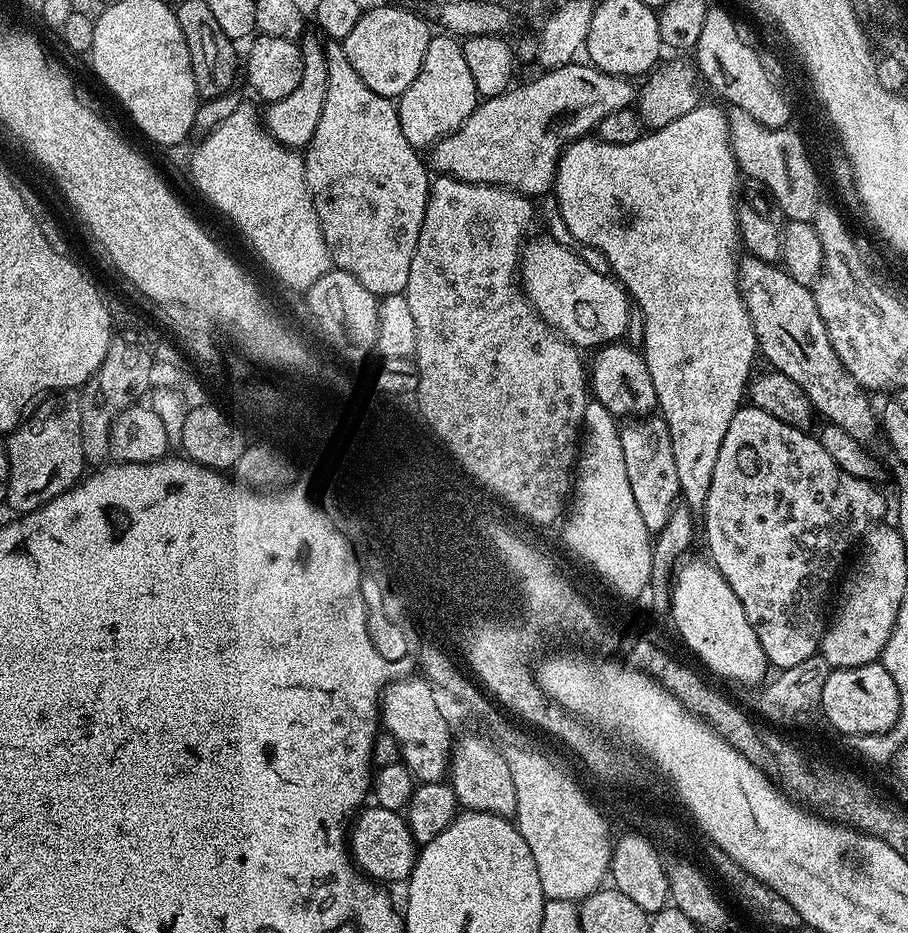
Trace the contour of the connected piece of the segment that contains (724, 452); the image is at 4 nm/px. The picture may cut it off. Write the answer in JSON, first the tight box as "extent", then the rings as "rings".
{"extent":[702,406,884,670],"rings":[[[742,406],[734,414],[734,418],[730,418],[730,430],[726,430],[726,438],[722,438],[722,450],[718,450],[718,463],[714,465],[714,478],[710,482],[710,494],[706,494],[706,502],[702,509],[704,515],[704,536],[708,539],[708,552],[711,563],[715,564],[716,569],[722,574],[722,578],[726,578],[726,582],[730,586],[730,590],[734,590],[734,594],[738,594],[738,602],[742,602],[742,610],[746,610],[746,618],[750,622],[750,626],[754,630],[754,634],[758,636],[758,642],[762,644],[762,650],[766,654],[769,665],[773,669],[783,670],[790,666],[798,666],[798,662],[806,662],[806,658],[817,655],[820,651],[820,639],[824,637],[826,627],[826,617],[828,612],[828,595],[832,592],[832,583],[836,580],[836,575],[840,572],[840,567],[844,564],[844,559],[848,556],[848,551],[852,547],[859,545],[864,537],[868,534],[868,529],[873,527],[874,522],[881,519],[880,516],[884,512],[884,500],[878,493],[872,489],[873,485],[862,478],[854,478],[854,474],[846,474],[846,470],[842,470],[842,466],[838,466],[838,462],[834,462],[834,458],[830,458],[830,454],[826,454],[826,450],[822,447],[819,439],[815,435],[807,436],[809,433],[802,428],[795,428],[786,422],[782,422],[778,418],[774,418],[774,414],[770,414],[766,410],[758,410],[751,406]]]}

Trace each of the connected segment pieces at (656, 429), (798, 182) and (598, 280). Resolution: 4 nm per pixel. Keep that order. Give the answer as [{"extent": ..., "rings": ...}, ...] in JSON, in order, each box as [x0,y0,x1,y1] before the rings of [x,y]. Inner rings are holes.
[{"extent":[620,414,681,534],"rings":[[[656,414],[647,418],[632,418],[621,427],[620,441],[622,454],[626,457],[626,474],[630,477],[634,503],[638,505],[642,522],[646,522],[649,533],[658,534],[666,526],[666,522],[670,522],[672,509],[681,499],[670,430],[664,419]]]},{"extent":[728,107,821,221],"rings":[[[729,107],[728,141],[736,159],[736,167],[745,177],[757,180],[763,191],[781,208],[788,220],[811,221],[821,203],[818,169],[810,155],[809,145],[792,132],[791,127],[767,128],[758,122],[758,118],[750,118],[746,110]],[[820,200],[820,201],[819,201]]]},{"extent":[518,239,634,350],"rings":[[[547,239],[541,244],[527,245],[518,269],[522,287],[536,313],[581,350],[619,341],[628,328],[632,312],[634,316],[624,285],[611,275],[594,270],[579,251],[571,252],[567,243]]]}]

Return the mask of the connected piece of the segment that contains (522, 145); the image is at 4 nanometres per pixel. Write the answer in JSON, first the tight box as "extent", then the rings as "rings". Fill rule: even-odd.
{"extent":[431,62,638,198],"rings":[[[587,62],[563,64],[539,74],[541,76],[537,80],[532,80],[521,88],[513,86],[501,96],[481,99],[470,118],[462,122],[457,132],[452,132],[432,145],[431,171],[471,184],[497,184],[499,188],[508,188],[529,198],[537,198],[536,196],[542,195],[547,188],[549,191],[553,187],[556,181],[556,162],[563,149],[573,140],[587,137],[596,125],[602,122],[602,118],[606,118],[606,114],[633,107],[638,100],[637,85],[629,77],[611,76],[598,71]]]}

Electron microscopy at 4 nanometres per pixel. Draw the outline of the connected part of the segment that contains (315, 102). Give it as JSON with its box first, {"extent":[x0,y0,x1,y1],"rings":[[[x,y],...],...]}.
{"extent":[262,31,330,150],"rings":[[[305,31],[302,36],[304,73],[302,82],[298,82],[298,90],[294,90],[294,94],[290,94],[286,98],[271,101],[267,105],[268,113],[264,112],[262,116],[262,124],[267,135],[273,136],[286,148],[297,150],[307,149],[310,138],[314,136],[318,118],[322,118],[322,106],[326,106],[326,90],[330,82],[328,59],[324,53],[325,41],[315,31],[312,31],[313,33],[311,31]]]}

